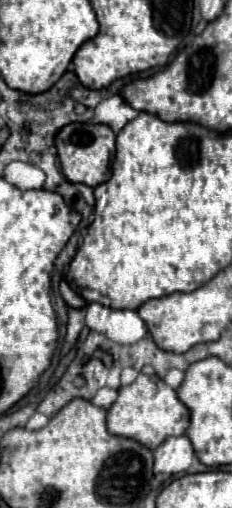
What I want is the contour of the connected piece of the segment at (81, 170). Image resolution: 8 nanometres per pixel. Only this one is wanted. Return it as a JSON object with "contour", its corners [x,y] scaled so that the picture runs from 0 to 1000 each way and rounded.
{"contour":[[[310,240],[250,256],[233,287],[250,295],[250,311],[267,319],[276,343],[302,358],[345,358],[371,366],[422,366],[474,350],[474,295],[457,287],[457,272],[500,268],[457,244],[353,244]]]}

